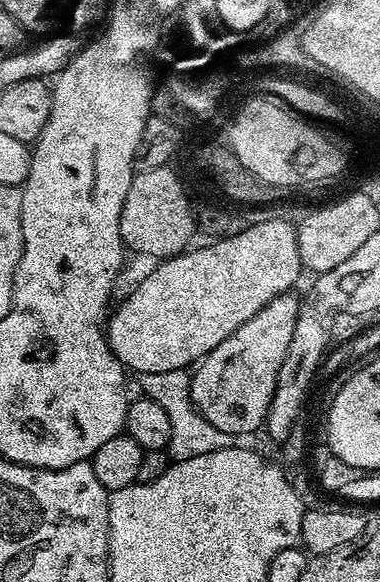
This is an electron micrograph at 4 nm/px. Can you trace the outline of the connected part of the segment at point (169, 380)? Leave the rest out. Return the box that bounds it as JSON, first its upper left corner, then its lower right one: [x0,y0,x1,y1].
[139,369,235,463]

